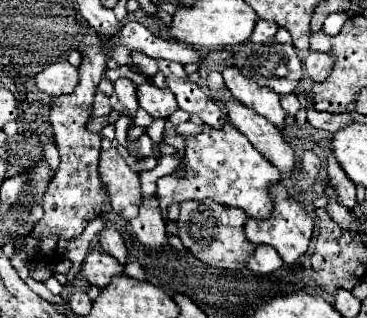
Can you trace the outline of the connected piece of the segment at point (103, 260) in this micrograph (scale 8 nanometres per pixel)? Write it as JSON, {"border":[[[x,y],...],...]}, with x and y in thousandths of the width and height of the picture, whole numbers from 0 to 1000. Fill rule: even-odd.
{"border":[[[243,792],[226,824],[226,855],[237,881],[270,906],[286,906],[292,887],[302,887],[308,868],[335,862],[335,849],[341,836],[286,792]]]}

